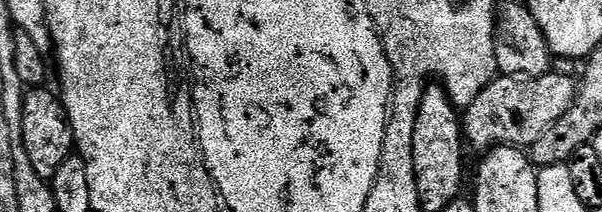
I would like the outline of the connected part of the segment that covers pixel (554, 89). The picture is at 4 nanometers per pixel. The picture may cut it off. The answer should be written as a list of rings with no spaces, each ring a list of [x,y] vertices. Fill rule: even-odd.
[[[551,70],[542,76],[499,75],[461,113],[462,131],[467,145],[481,150],[499,146],[529,149],[578,99],[579,81]]]

